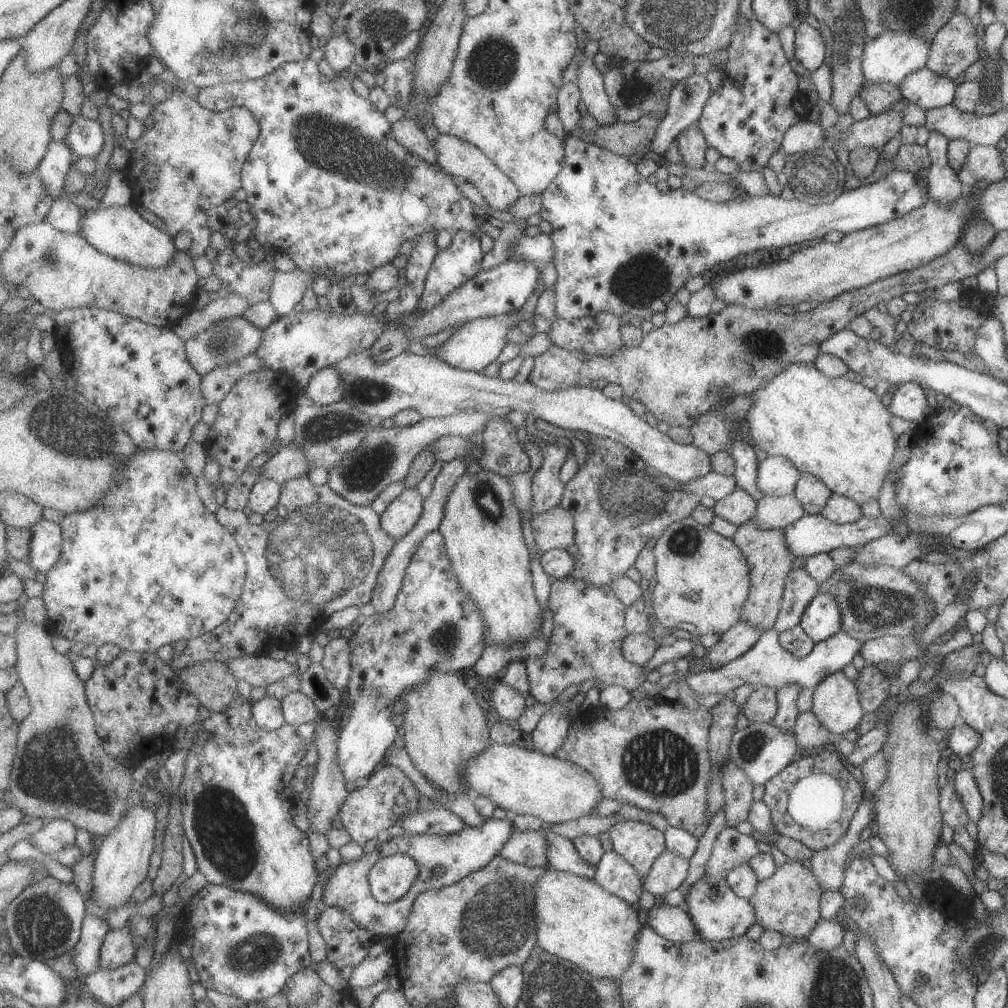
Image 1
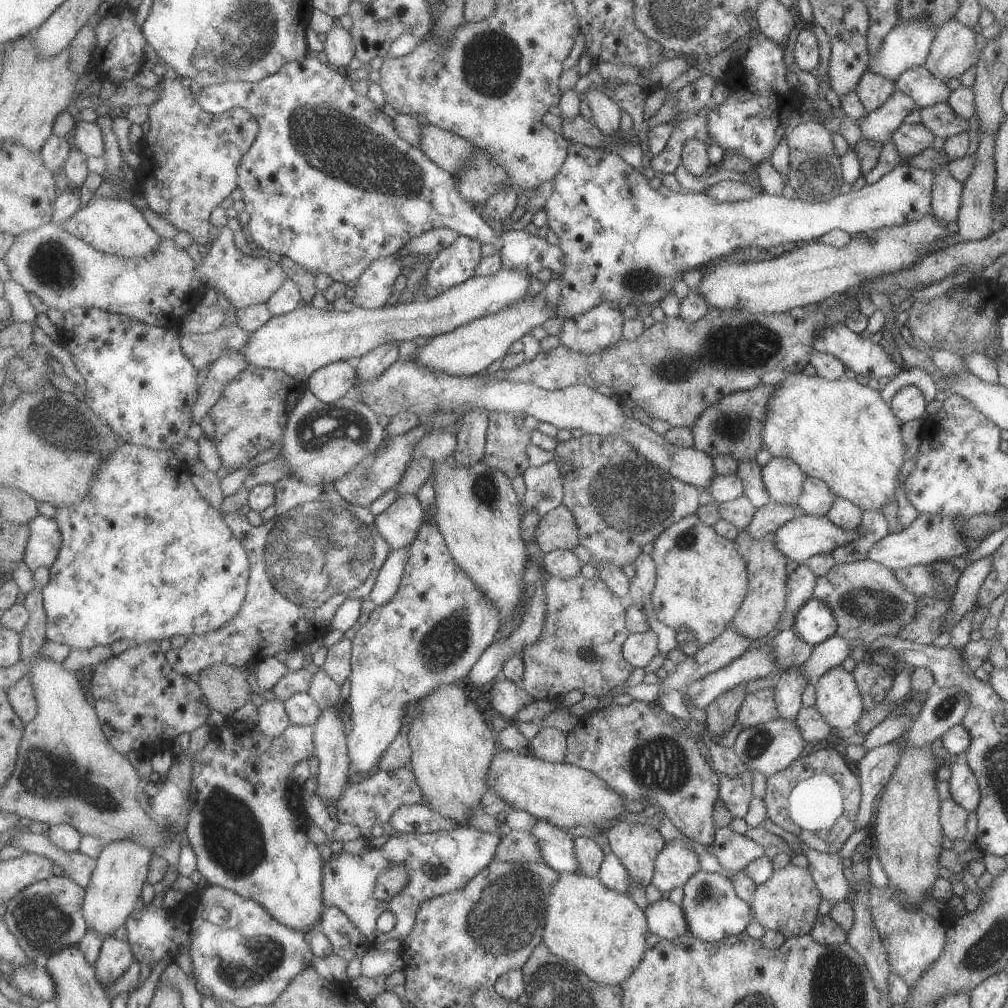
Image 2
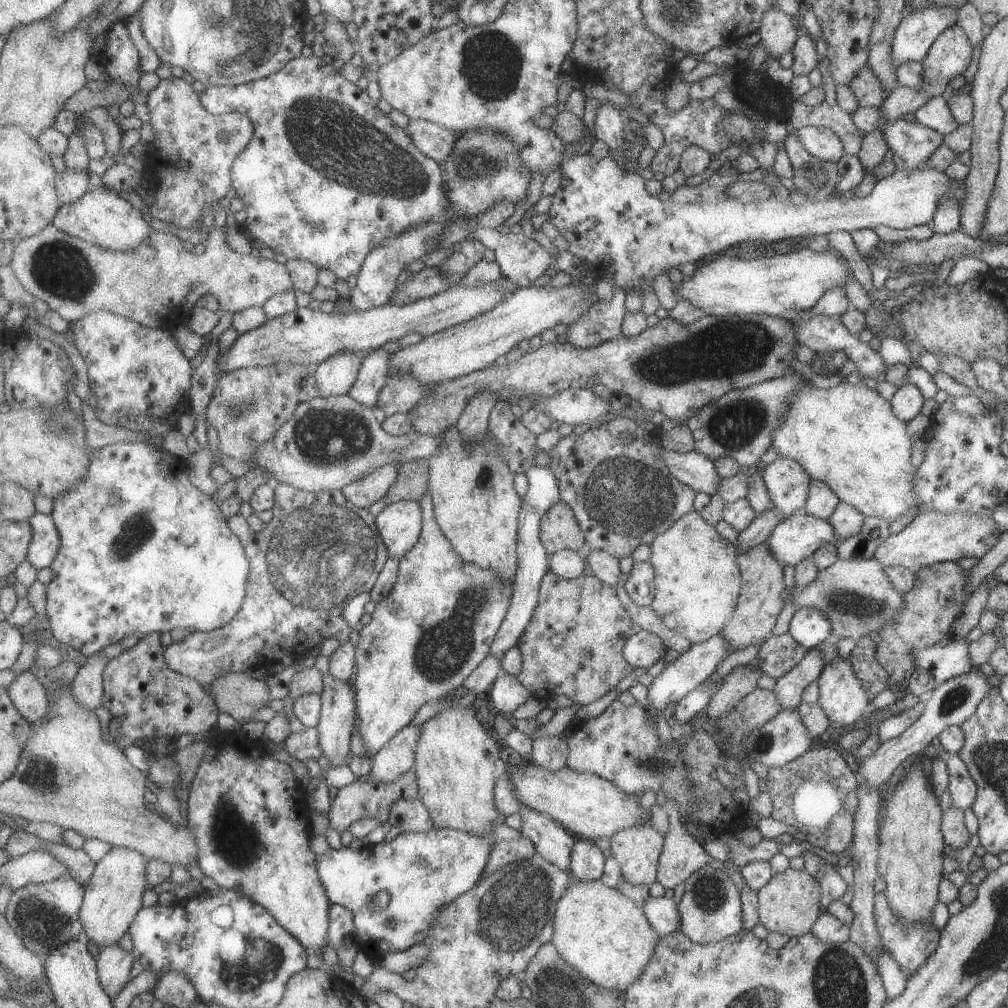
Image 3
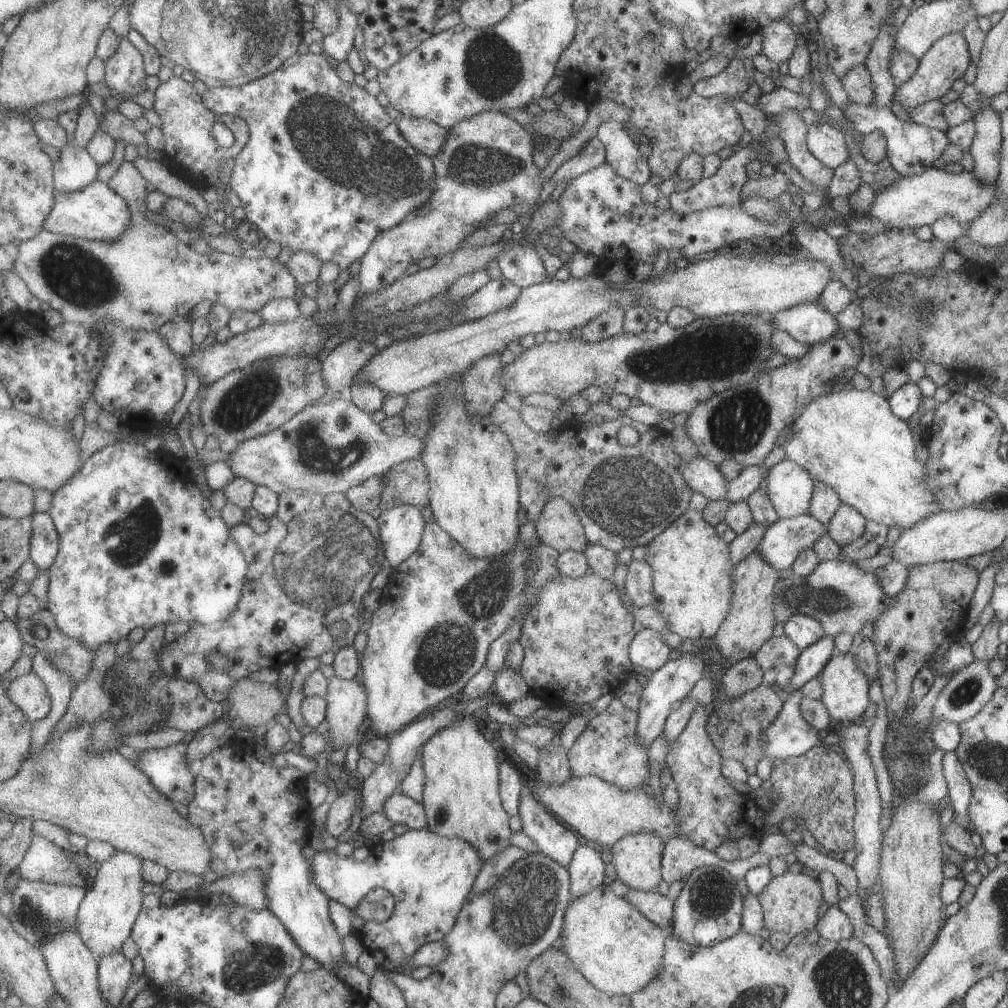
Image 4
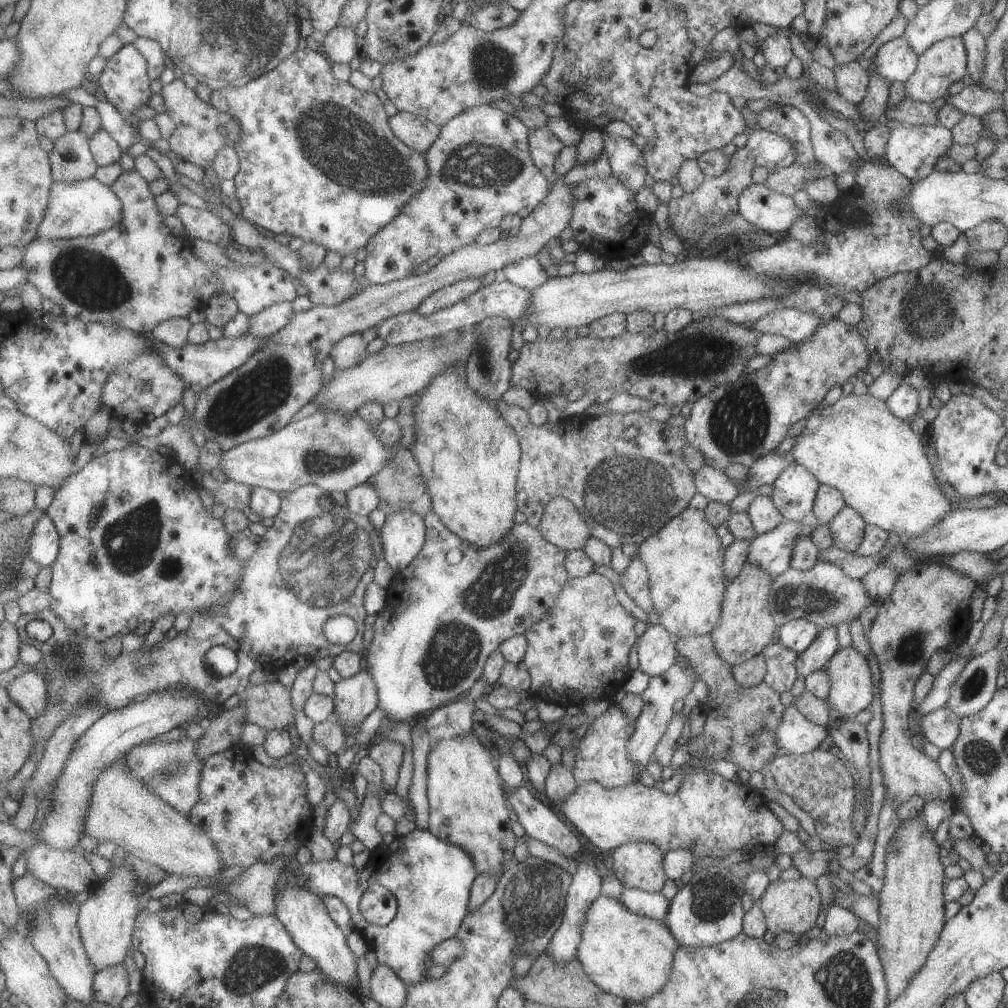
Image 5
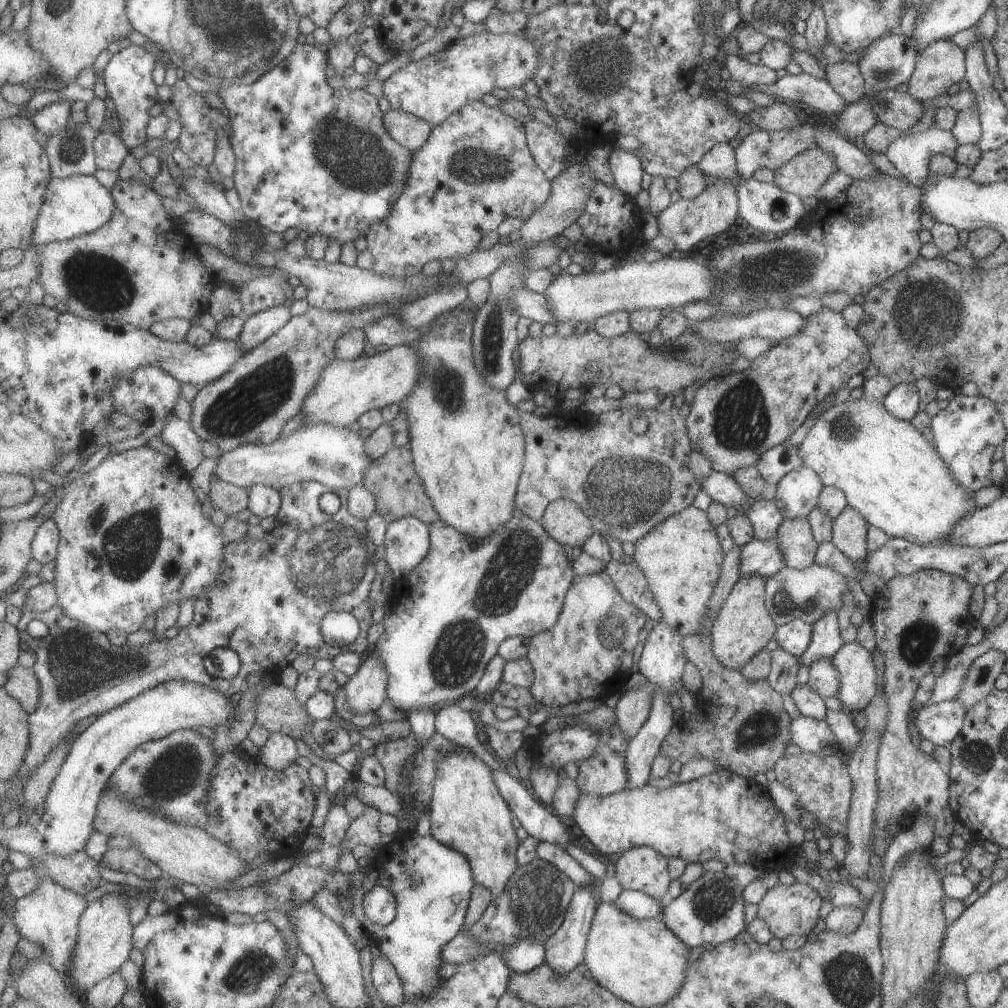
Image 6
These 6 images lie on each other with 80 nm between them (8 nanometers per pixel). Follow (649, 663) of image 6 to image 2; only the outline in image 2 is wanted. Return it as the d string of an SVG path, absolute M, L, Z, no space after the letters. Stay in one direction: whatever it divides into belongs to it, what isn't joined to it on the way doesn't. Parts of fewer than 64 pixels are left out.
M650 629L643 633L626 634L621 644L621 652L630 666L647 667L658 654L657 636Z

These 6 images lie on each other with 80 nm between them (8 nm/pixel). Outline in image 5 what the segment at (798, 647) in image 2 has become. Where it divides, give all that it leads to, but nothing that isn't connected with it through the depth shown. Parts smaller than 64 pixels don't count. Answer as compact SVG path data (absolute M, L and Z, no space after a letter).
M780 642L765 645L761 654L766 664L763 682L775 692L790 692L797 677L795 659L798 654Z

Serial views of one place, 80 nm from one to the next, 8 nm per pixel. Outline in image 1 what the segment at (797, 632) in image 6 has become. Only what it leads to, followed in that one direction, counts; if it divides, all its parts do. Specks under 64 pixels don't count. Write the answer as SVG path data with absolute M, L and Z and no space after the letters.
M817 592L804 608L798 625L815 644L839 631L841 619L837 600L831 594Z

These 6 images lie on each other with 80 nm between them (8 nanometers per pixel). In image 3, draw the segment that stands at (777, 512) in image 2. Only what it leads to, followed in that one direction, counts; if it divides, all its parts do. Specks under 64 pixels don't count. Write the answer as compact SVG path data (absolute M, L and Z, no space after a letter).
M773 506L769 512L763 512L755 516L754 520L742 532L738 533L737 540L733 543L736 554L741 554L743 550L748 550L764 543L767 536L771 534L773 528L783 520L781 512Z

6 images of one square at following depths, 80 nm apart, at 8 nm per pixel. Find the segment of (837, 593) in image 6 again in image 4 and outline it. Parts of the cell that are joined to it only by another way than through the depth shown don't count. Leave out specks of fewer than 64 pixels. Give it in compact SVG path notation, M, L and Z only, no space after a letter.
M845 560L818 562L815 570L802 579L795 574L789 578L779 578L773 586L773 616L775 623L785 623L793 614L805 614L815 618L825 635L835 638L841 632L850 636L859 634L866 623L879 620L879 614L889 606L892 597L883 594L879 580L875 580L875 570L865 572L856 563Z

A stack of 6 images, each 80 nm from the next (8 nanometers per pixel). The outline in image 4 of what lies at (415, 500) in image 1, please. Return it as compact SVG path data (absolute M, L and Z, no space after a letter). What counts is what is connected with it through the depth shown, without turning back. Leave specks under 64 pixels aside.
M401 504L383 511L378 522L388 562L397 568L422 544L427 527L423 512L417 506Z

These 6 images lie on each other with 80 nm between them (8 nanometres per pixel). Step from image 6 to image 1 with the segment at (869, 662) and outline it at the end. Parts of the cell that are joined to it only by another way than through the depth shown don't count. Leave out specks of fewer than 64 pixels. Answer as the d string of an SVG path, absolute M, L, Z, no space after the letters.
M841 670L823 677L812 688L810 710L832 739L856 730L863 716L856 684Z

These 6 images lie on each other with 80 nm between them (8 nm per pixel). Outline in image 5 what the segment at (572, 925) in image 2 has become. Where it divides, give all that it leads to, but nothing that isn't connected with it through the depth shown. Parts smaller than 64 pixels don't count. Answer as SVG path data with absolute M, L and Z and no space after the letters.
M600 894L587 909L576 960L603 992L639 1005L667 984L673 953L679 947L664 923L631 914L617 899Z

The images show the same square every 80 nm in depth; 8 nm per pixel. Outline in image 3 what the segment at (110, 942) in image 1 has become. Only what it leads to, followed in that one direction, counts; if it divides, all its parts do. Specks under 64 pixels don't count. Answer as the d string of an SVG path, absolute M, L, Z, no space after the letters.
M119 944L105 946L98 956L98 972L103 988L112 998L132 980L135 957L132 952L123 950Z

